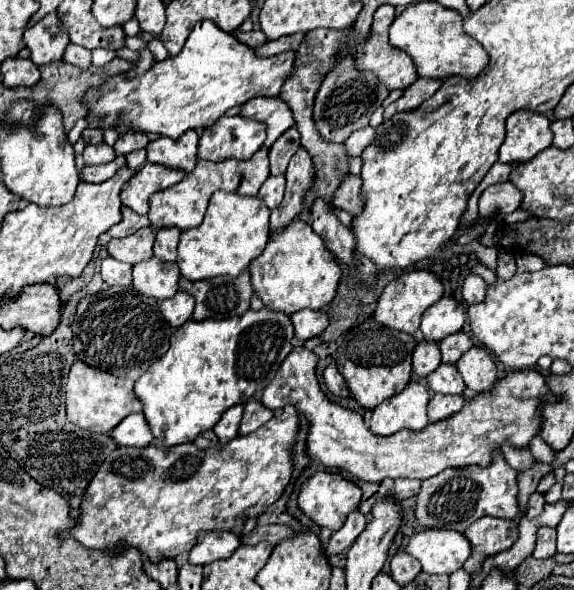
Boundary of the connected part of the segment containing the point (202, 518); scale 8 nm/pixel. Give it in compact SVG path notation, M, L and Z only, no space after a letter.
M286 406L276 414L280 416L274 416L256 432L236 436L226 444L206 450L200 450L192 442L178 444L178 448L168 448L154 442L144 448L116 448L104 460L82 498L82 516L78 518L78 526L64 532L62 538L70 536L82 546L98 550L114 550L118 540L124 540L130 546L140 546L140 552L150 556L152 562L160 562L164 558L176 558L182 552L190 552L196 546L200 532L232 532L238 528L238 518L246 510L254 506L268 508L282 496L286 484L290 482L294 470L292 448L298 434L298 412L294 406Z

